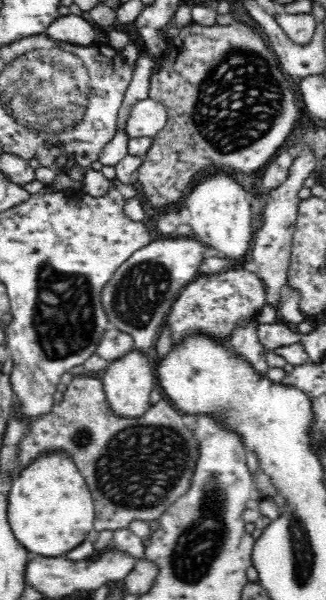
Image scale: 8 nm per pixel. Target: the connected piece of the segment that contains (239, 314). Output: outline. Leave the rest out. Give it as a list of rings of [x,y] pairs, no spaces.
[[[231,267],[220,274],[200,274],[196,280],[190,282],[181,290],[164,323],[168,323],[174,332],[173,343],[182,340],[186,334],[190,336],[190,332],[202,332],[207,336],[229,341],[232,332],[234,332],[234,327],[240,321],[257,319],[256,314],[267,303],[266,298],[268,298],[268,291],[266,291],[266,285],[262,281],[262,277],[254,272],[246,271],[242,267]]]

